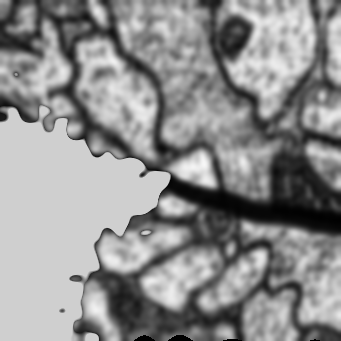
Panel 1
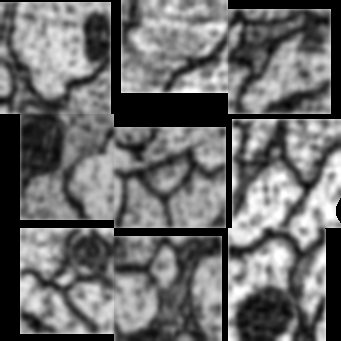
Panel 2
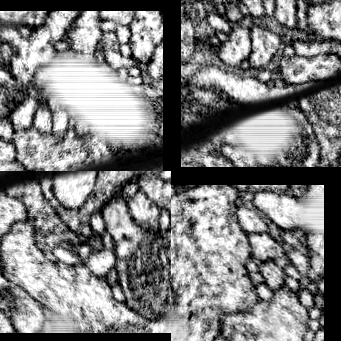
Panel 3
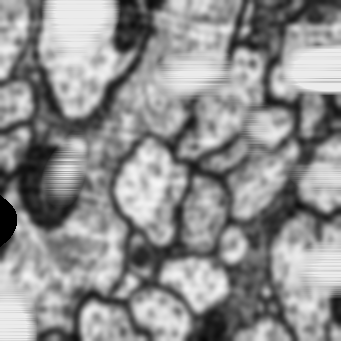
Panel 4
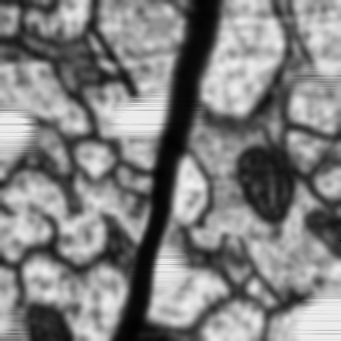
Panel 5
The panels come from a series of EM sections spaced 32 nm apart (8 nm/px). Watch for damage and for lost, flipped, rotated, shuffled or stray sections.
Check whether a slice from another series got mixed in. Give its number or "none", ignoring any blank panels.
3

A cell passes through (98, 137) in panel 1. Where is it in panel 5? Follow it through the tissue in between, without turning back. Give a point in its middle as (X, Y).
(147, 185)

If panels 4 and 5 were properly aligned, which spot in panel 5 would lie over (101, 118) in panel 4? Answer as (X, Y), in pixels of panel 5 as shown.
(202, 113)

